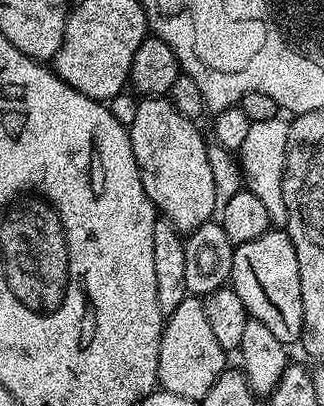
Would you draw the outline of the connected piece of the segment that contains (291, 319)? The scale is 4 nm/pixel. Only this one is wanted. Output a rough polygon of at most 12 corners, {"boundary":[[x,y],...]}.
{"boundary":[[286,230],[235,247],[230,286],[284,345],[303,334]]}

